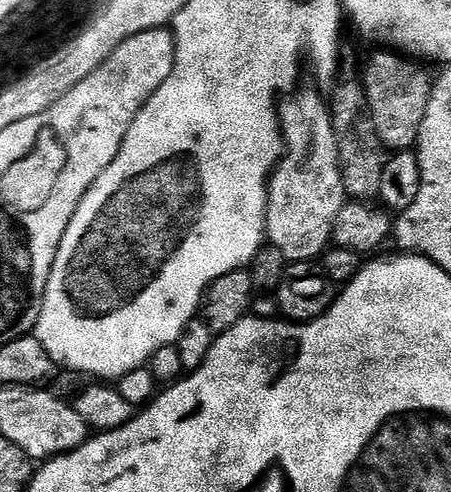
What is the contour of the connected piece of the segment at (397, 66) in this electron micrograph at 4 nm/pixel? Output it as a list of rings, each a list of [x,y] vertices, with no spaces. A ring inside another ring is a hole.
[[[377,51],[369,57],[369,62],[365,65],[365,77],[363,84],[367,103],[371,107],[371,119],[375,123],[375,131],[379,139],[384,143],[386,150],[400,151],[412,150],[417,143],[417,136],[423,127],[423,115],[427,115],[427,103],[431,99],[434,78],[429,77],[429,73],[424,64],[410,59],[396,51]]]

